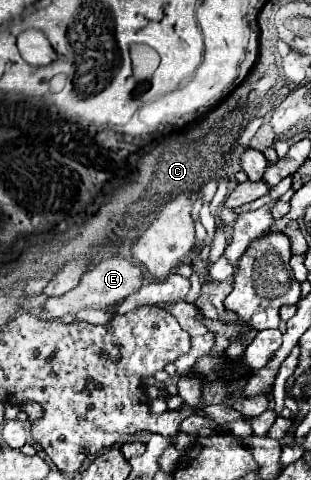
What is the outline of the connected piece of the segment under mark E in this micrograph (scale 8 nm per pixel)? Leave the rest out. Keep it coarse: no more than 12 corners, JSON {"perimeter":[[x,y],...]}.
{"perimeter":[[108,257],[62,297],[52,319],[70,323],[82,309],[114,309],[142,285],[140,267]]}

